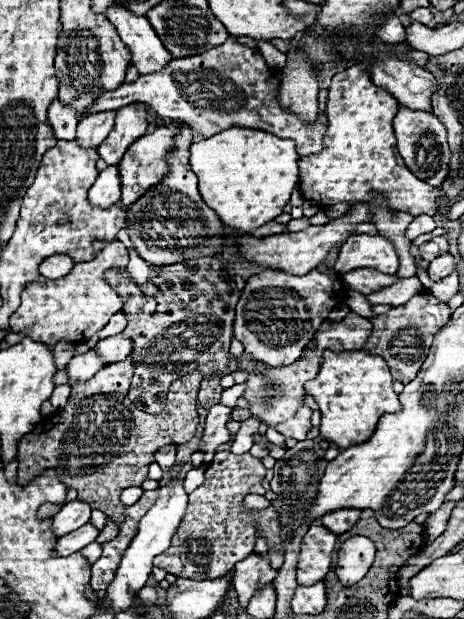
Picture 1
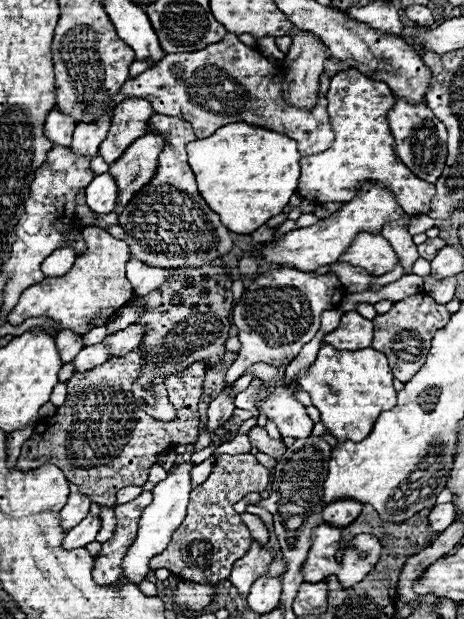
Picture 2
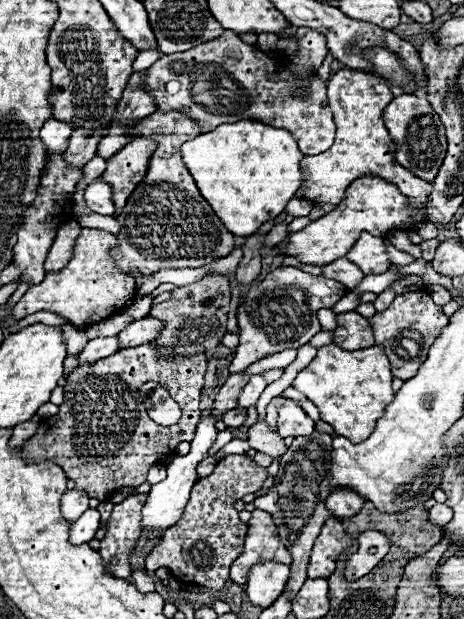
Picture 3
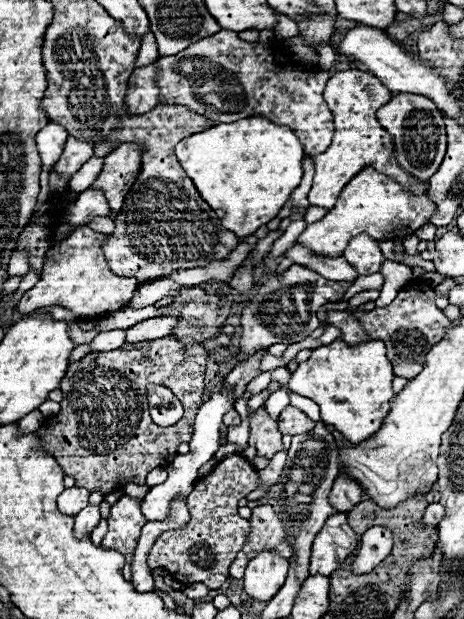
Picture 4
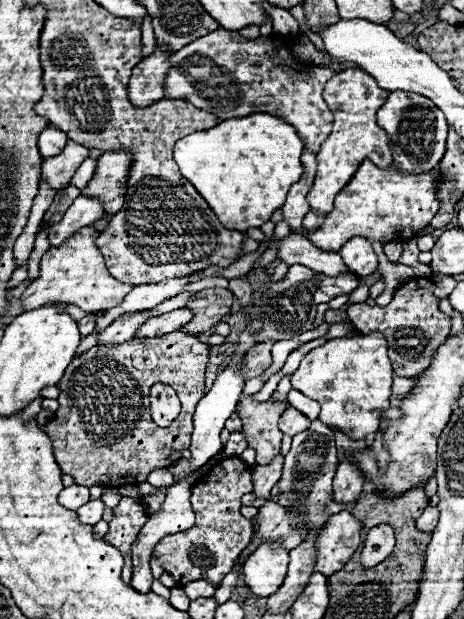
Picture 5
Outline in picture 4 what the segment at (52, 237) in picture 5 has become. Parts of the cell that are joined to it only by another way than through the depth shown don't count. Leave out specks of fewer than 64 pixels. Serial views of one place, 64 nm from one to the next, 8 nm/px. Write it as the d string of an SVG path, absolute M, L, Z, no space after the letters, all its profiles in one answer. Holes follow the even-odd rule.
M88 188L78 194L78 200L66 210L66 222L72 226L84 226L94 216L110 216L112 210L104 192Z

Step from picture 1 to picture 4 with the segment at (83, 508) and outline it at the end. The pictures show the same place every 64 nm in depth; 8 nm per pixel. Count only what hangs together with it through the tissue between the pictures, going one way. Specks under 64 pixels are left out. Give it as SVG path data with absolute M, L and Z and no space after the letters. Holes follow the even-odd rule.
M66 488L60 496L58 496L58 508L60 512L68 514L68 516L76 516L76 512L80 512L80 508L88 506L88 496L90 492L86 488Z

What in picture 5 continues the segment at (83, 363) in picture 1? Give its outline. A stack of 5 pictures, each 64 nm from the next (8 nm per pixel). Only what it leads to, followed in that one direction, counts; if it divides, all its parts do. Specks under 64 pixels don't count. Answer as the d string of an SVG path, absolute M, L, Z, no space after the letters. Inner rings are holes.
M134 314L134 316L126 316L124 320L116 320L112 322L108 328L104 328L98 336L98 346L106 346L106 344L122 344L128 342L132 338L132 332L136 332L136 326L144 324L144 320L148 320L150 316L146 314Z

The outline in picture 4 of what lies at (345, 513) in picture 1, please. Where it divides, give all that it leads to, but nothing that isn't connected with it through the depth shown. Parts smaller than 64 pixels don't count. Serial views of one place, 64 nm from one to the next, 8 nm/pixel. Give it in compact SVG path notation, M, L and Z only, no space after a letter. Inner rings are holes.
M338 476L332 492L330 492L330 504L334 506L336 512L348 514L356 504L362 502L362 488L348 476Z

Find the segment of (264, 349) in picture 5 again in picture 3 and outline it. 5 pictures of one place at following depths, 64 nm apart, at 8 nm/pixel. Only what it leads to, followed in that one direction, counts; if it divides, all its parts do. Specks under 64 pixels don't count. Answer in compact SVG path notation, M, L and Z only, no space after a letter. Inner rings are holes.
M244 372L242 374L232 374L226 384L218 390L216 398L214 398L214 404L212 404L212 412L216 414L214 418L216 420L222 420L224 414L228 410L234 410L236 408L236 398L240 394L240 388L244 388Z

